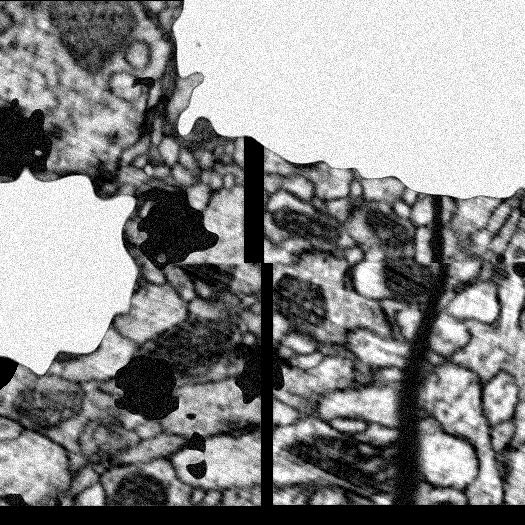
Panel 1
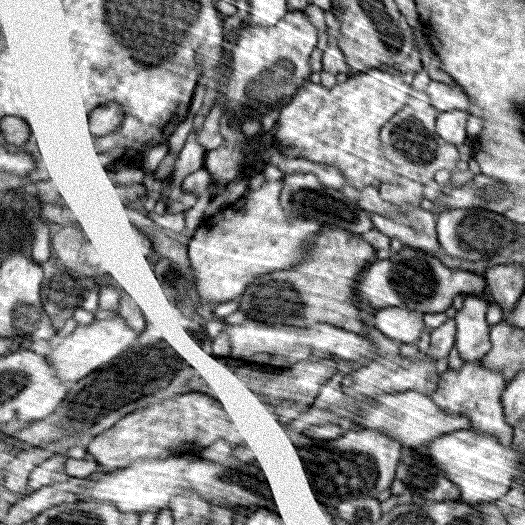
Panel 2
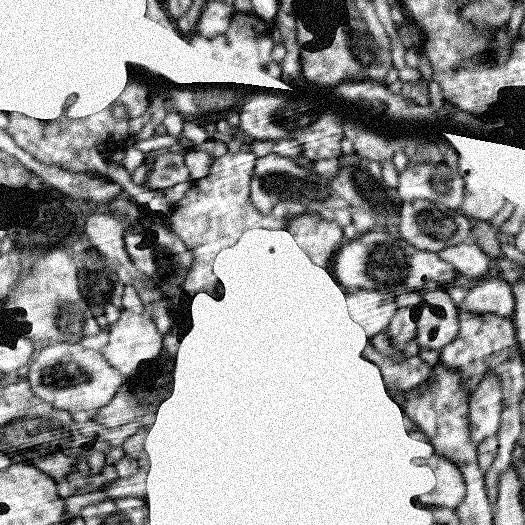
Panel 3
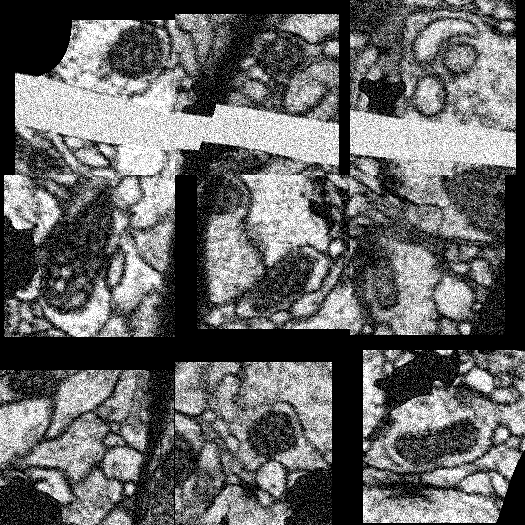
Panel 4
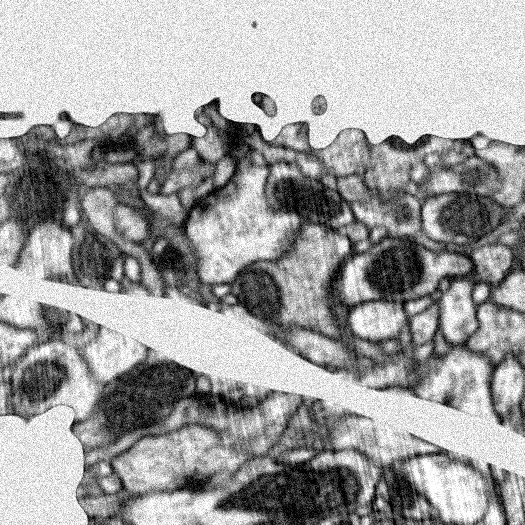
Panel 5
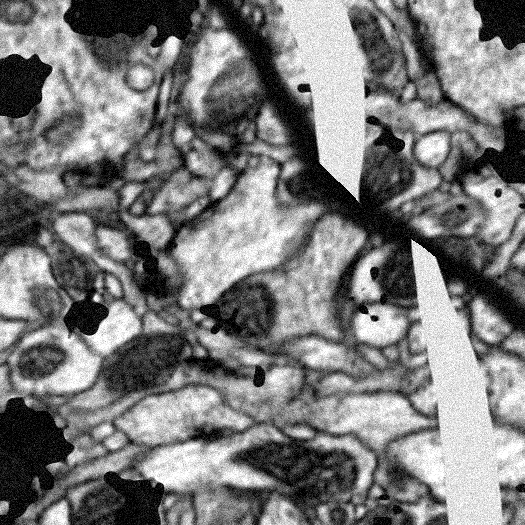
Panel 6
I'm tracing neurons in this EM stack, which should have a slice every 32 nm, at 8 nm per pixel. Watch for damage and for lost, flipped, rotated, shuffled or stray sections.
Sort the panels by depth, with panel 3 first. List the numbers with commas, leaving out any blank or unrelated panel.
3, 1, 6, 5, 2, 4

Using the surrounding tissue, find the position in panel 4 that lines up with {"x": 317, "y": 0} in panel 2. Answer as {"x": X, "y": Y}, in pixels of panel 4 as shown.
{"x": 476, "y": 370}

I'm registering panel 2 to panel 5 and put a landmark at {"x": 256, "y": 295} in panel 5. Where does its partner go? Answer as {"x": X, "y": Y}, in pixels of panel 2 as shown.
{"x": 273, "y": 305}

